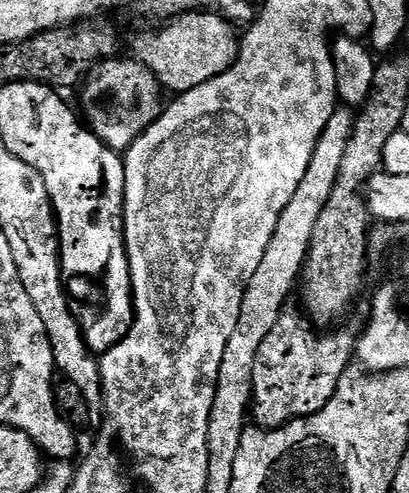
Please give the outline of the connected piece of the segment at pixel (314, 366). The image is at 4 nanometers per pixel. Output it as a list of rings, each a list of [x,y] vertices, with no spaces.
[[[291,312],[281,314],[278,324],[270,328],[270,336],[266,336],[266,340],[262,340],[262,345],[258,347],[258,356],[254,356],[250,418],[257,427],[265,430],[281,429],[289,422],[306,419],[311,414],[317,414],[322,408],[326,408],[338,384],[344,375],[349,373],[348,361],[353,361],[356,352],[358,338],[355,333],[352,335],[317,332],[307,317],[297,314]]]

